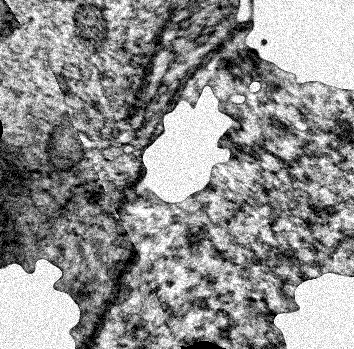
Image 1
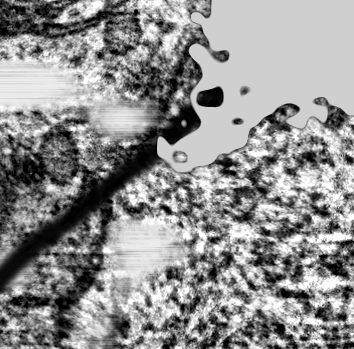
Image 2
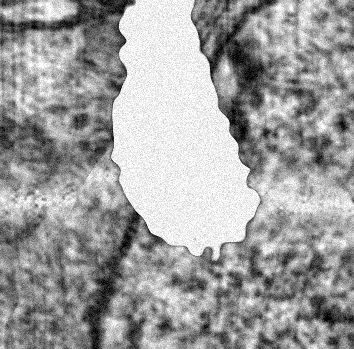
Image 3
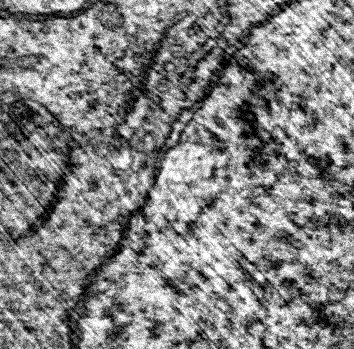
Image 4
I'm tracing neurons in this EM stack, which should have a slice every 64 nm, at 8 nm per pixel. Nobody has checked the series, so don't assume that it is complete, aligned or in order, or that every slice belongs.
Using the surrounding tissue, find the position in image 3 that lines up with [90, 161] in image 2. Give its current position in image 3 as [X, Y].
[64, 151]

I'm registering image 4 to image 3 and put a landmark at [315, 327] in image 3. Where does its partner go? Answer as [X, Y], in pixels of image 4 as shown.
[317, 333]

